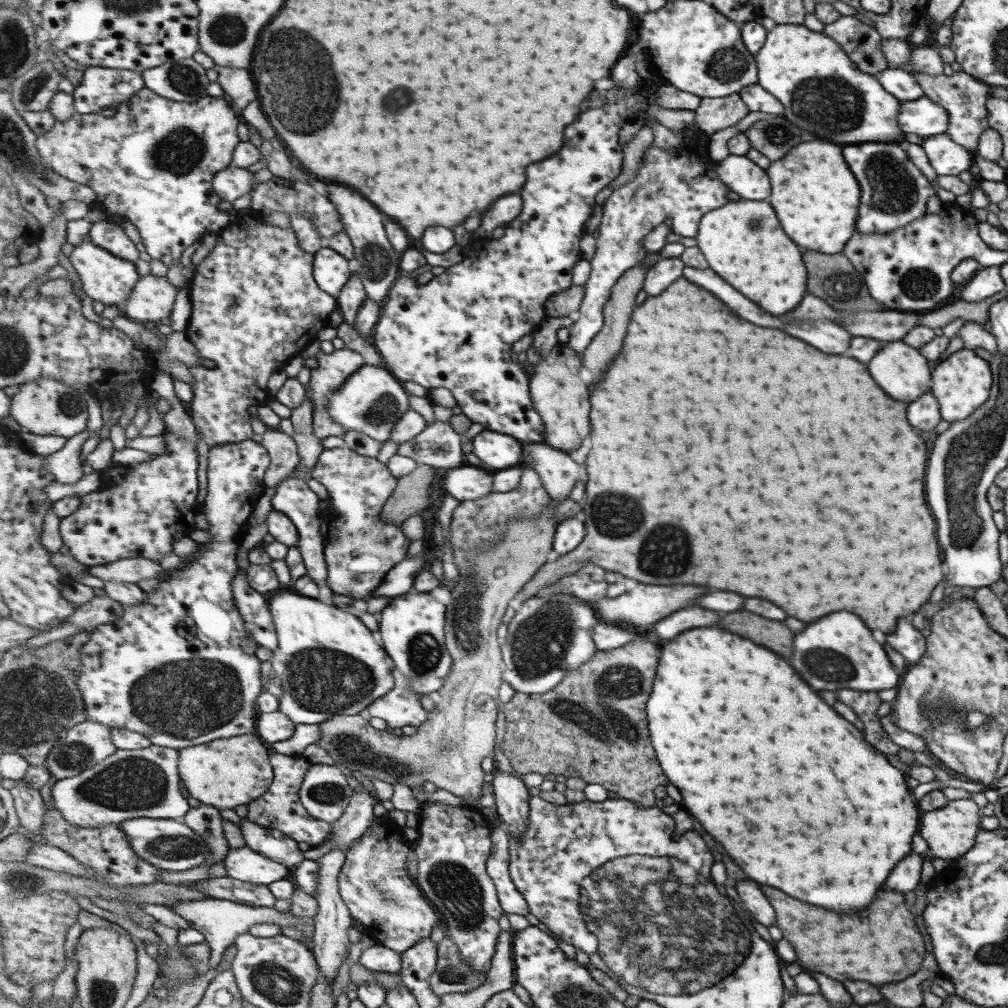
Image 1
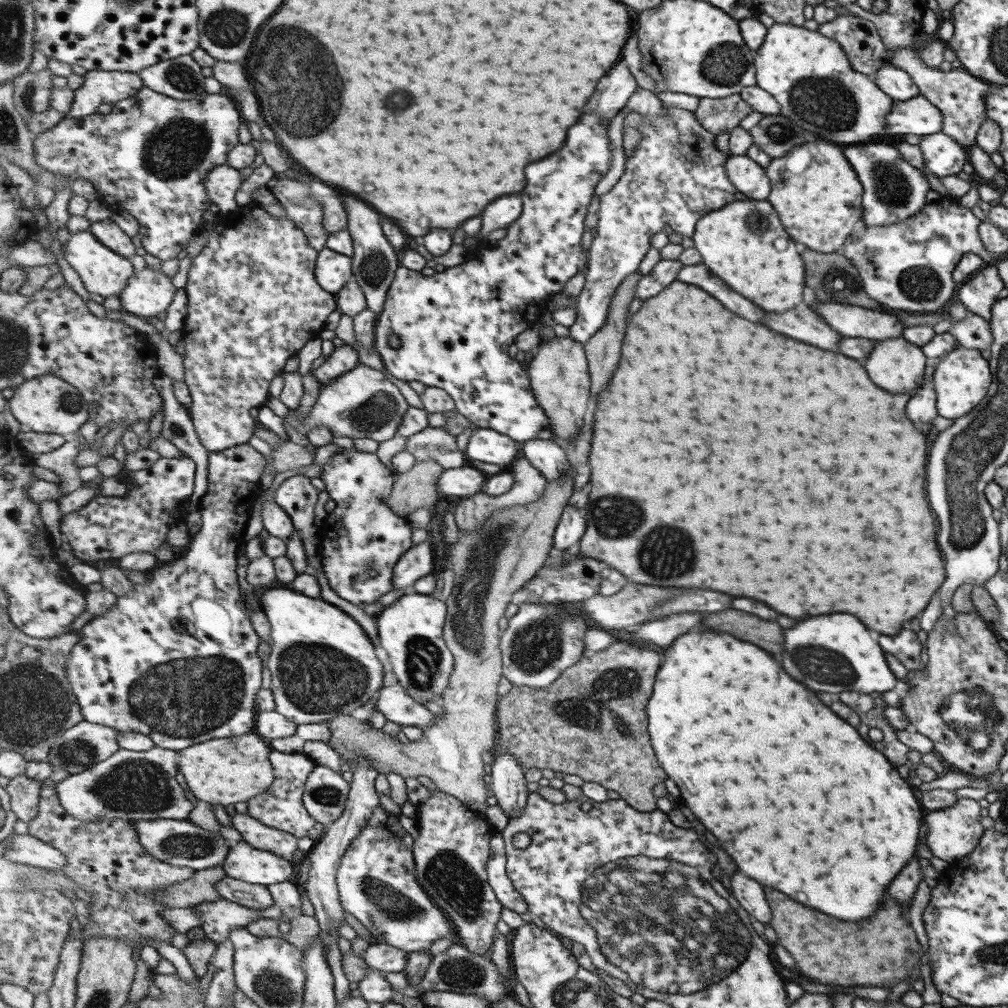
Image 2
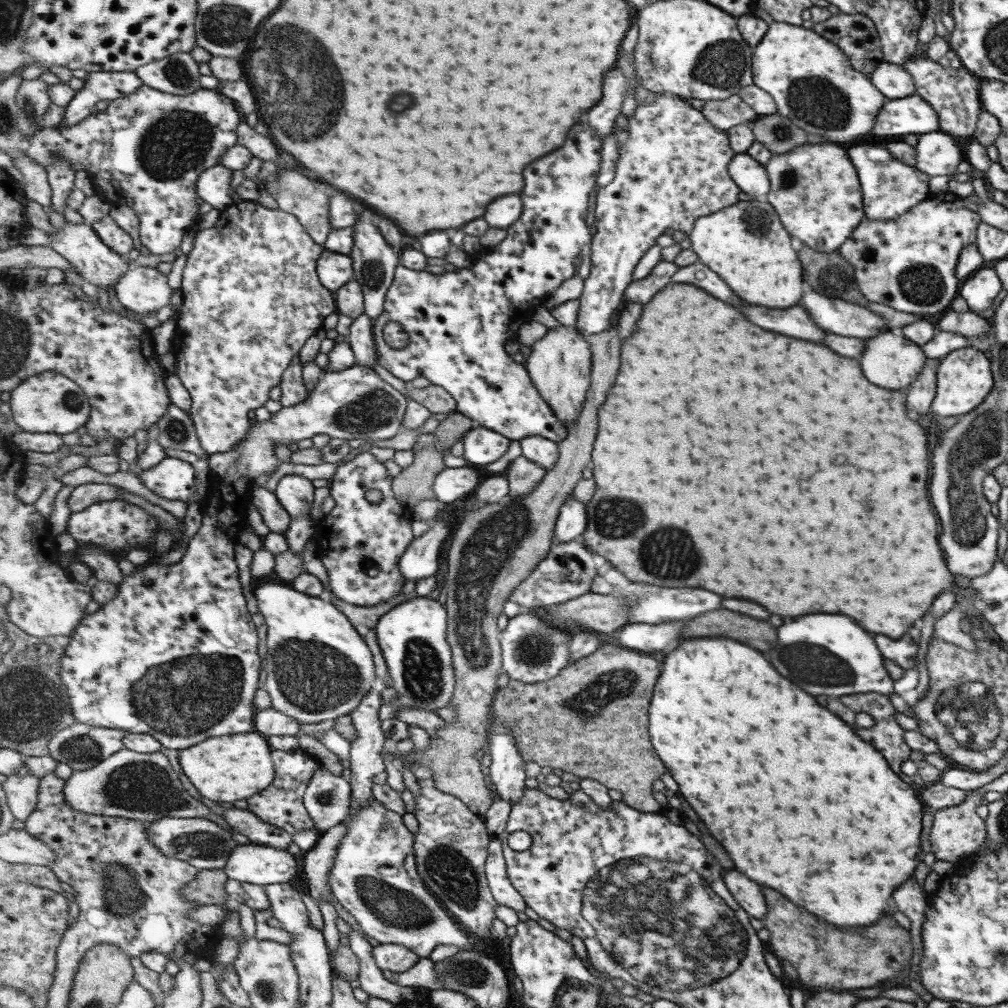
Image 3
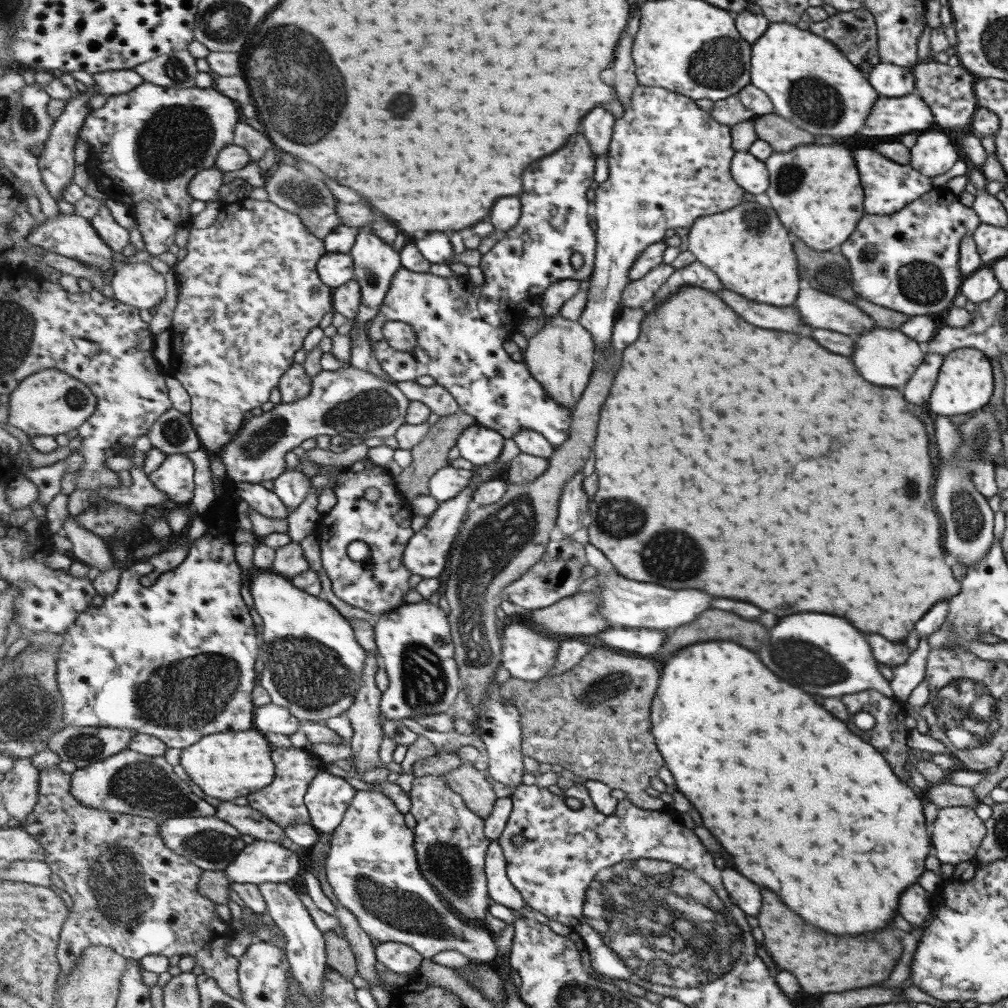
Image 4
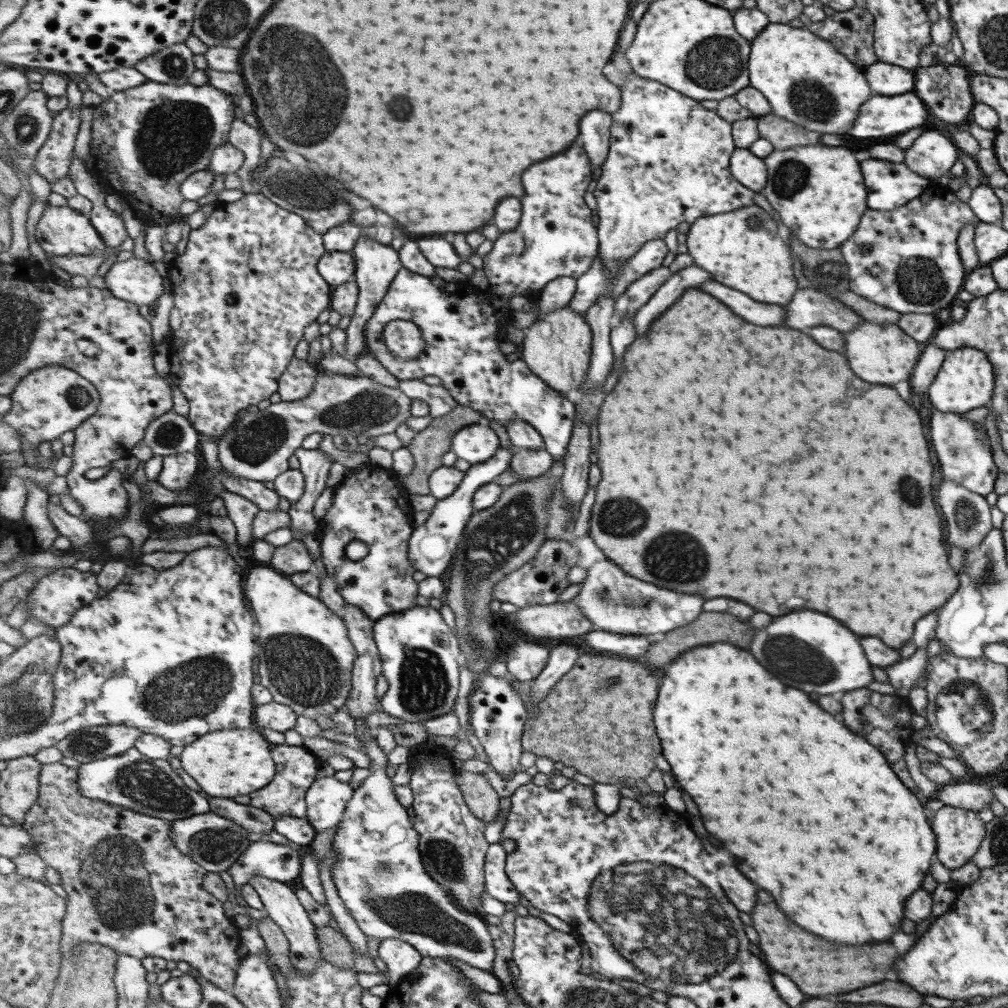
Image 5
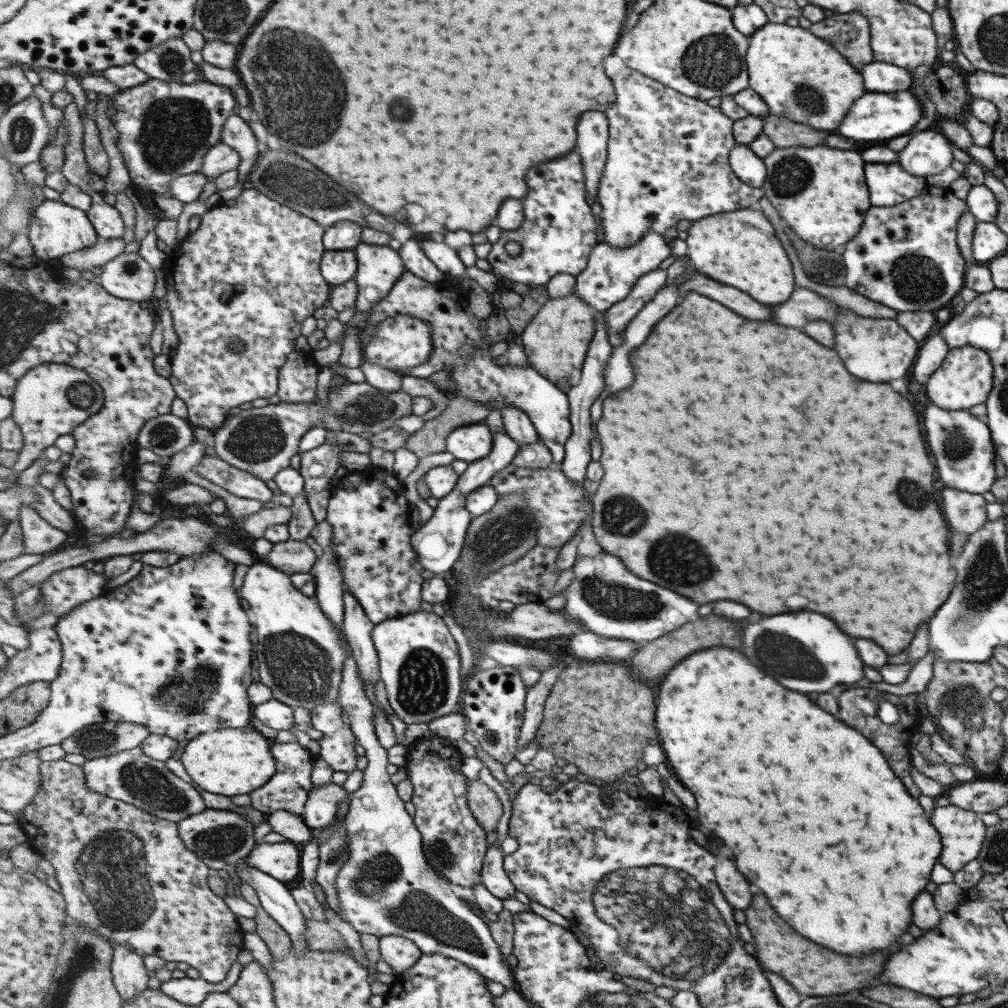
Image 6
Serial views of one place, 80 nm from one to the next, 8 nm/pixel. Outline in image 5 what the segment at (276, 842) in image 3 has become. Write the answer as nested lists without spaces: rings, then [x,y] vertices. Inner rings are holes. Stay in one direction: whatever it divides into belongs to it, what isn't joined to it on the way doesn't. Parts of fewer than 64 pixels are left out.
[[[211,798],[210,805],[215,814],[233,819],[250,832],[262,834],[263,839],[268,838],[268,834],[276,830],[274,816],[251,804],[245,806],[245,804],[237,804],[233,800],[225,800],[225,798]]]

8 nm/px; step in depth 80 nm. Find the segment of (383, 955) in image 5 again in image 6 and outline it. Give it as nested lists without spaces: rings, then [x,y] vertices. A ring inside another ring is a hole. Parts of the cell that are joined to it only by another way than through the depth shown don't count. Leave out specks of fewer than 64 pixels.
[[[399,936],[379,938],[379,950],[382,960],[392,967],[395,976],[413,968],[423,953],[412,940]]]

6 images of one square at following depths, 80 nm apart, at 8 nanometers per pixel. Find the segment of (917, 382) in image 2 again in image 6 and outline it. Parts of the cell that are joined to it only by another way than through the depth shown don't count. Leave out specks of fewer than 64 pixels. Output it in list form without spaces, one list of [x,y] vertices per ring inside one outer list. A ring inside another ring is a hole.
[[[838,306],[835,330],[835,352],[841,362],[849,370],[849,374],[857,378],[867,378],[869,382],[889,382],[903,378],[917,354],[917,342],[905,334],[905,330],[895,320],[873,320],[861,318],[854,312]]]

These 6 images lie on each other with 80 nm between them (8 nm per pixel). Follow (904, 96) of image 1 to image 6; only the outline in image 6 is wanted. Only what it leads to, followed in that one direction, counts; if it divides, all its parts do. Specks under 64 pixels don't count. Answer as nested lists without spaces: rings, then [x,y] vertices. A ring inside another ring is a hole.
[[[871,61],[859,71],[863,84],[865,84],[865,90],[869,90],[869,92],[877,91],[887,94],[898,90],[907,91],[912,85],[910,71],[894,64]]]

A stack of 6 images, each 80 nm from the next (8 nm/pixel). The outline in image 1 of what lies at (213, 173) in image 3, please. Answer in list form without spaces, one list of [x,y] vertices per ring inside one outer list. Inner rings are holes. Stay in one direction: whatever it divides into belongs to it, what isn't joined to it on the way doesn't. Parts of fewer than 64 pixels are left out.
[[[229,167],[213,179],[213,190],[223,201],[233,204],[237,198],[251,195],[256,188],[255,174],[249,170]]]

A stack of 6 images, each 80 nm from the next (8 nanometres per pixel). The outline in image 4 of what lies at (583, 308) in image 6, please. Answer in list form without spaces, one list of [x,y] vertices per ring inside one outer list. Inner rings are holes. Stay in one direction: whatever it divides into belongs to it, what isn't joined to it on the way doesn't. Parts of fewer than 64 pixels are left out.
[[[557,315],[549,319],[542,329],[527,341],[528,347],[523,353],[523,361],[532,375],[557,402],[574,410],[592,381],[596,368],[597,344],[593,334],[579,320],[569,320]]]

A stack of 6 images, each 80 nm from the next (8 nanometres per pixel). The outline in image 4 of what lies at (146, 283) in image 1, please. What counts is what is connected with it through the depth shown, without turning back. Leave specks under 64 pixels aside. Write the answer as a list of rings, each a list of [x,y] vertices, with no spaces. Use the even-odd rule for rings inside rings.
[[[146,262],[121,264],[111,279],[114,298],[134,309],[151,310],[167,296],[166,275]]]

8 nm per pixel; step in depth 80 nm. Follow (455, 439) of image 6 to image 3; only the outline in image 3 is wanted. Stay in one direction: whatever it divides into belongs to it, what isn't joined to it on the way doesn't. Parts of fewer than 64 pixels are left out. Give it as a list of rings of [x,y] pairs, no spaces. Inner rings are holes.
[[[475,425],[463,437],[463,456],[471,465],[485,465],[503,458],[511,446],[511,439],[495,430]]]

